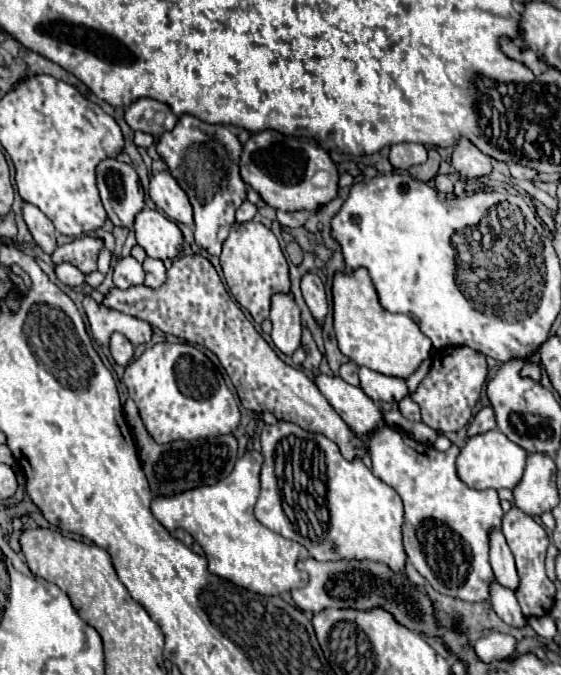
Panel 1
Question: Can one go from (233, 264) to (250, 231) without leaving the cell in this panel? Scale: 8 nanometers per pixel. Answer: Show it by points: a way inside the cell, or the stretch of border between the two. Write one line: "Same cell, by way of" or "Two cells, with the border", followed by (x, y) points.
Same cell, by way of (242, 246)

